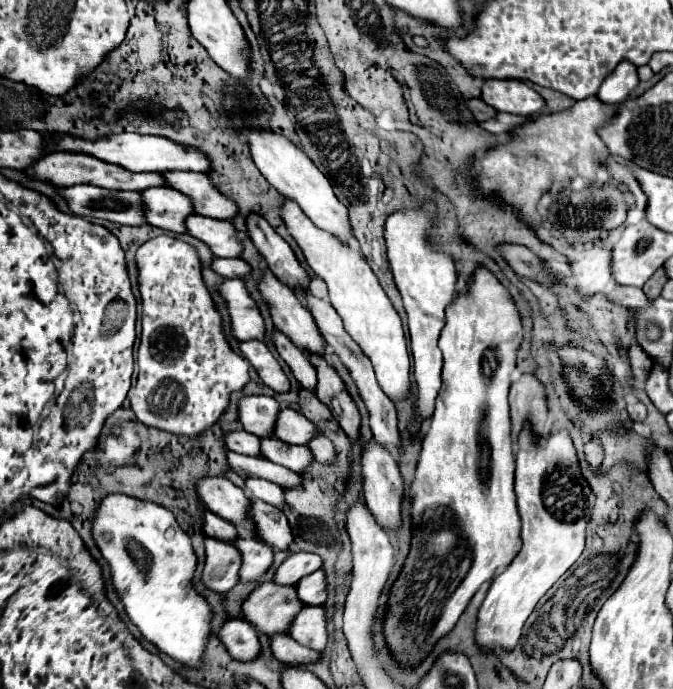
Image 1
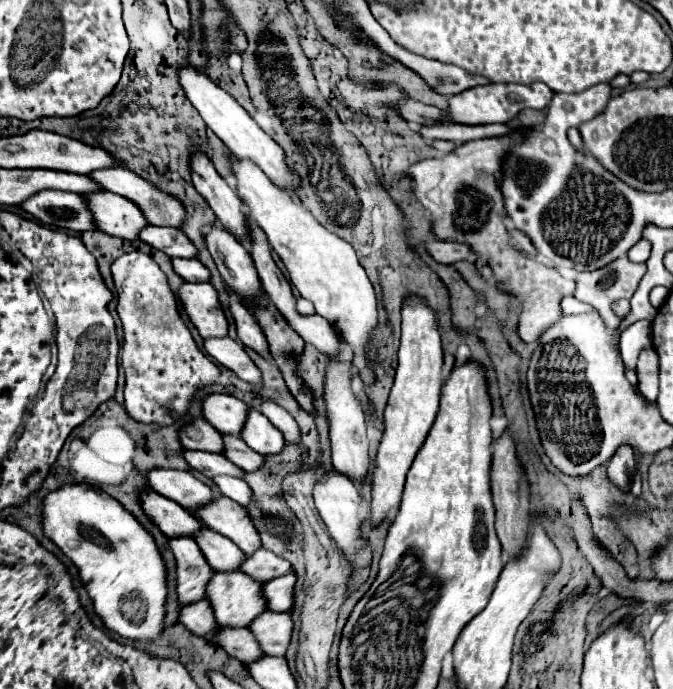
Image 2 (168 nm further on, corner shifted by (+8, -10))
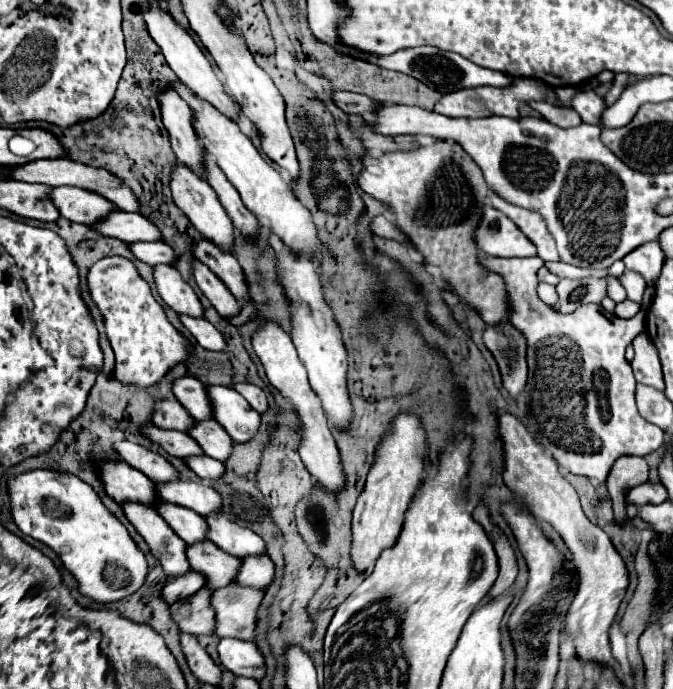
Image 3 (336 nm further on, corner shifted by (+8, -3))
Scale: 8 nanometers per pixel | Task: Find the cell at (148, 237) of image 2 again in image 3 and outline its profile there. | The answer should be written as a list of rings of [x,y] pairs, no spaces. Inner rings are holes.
[[[111,213],[111,217],[95,225],[95,229],[107,237],[117,237],[125,243],[163,241],[163,233],[159,231],[159,227],[141,213]]]

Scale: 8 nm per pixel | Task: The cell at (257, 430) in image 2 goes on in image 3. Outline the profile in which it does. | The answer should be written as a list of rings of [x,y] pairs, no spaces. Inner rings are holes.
[[[209,387],[209,397],[215,409],[215,421],[223,425],[223,429],[237,443],[245,443],[259,433],[261,415],[247,405],[247,399],[241,393],[235,393],[233,387]]]

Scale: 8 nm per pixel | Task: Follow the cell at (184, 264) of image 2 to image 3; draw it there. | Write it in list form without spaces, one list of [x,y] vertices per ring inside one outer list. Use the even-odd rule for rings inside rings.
[[[155,241],[155,243],[133,243],[131,245],[131,251],[135,253],[137,259],[149,263],[149,265],[173,265],[175,261],[175,251],[167,245],[167,243],[161,243],[161,241]]]

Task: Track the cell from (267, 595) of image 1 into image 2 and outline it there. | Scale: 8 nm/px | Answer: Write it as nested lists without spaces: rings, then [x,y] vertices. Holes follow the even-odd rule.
[[[241,570],[215,572],[207,586],[207,598],[219,626],[245,628],[257,614],[267,610],[259,580],[243,574]]]

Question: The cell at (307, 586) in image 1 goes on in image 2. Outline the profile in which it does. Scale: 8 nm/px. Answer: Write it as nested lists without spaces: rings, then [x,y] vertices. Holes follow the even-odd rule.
[[[289,572],[287,576],[279,576],[275,580],[267,580],[267,584],[261,586],[263,598],[267,600],[267,608],[271,608],[273,612],[289,612],[293,604],[293,586],[293,572]]]

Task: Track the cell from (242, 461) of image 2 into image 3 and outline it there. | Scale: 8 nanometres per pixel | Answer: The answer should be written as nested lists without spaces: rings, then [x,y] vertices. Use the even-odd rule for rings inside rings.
[[[211,419],[211,421],[197,421],[195,429],[191,429],[189,433],[205,451],[205,455],[219,459],[219,461],[227,461],[233,453],[233,445],[235,441],[231,441],[231,437],[223,431],[223,427]]]

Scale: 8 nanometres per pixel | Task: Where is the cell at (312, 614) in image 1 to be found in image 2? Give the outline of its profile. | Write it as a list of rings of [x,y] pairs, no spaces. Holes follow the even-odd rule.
[[[261,612],[249,626],[251,634],[259,642],[263,654],[267,656],[285,656],[285,650],[291,640],[293,622],[289,614],[279,612]]]

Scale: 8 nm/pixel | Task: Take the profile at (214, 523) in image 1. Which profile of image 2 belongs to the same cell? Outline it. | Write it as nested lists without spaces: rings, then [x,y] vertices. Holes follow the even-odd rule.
[[[153,490],[143,492],[141,508],[165,536],[193,536],[201,528],[191,512]]]

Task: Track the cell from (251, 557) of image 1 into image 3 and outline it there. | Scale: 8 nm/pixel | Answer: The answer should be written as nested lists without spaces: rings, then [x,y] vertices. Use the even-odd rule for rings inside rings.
[[[163,503],[163,511],[159,509],[159,515],[171,525],[171,529],[175,529],[175,533],[187,545],[195,545],[199,541],[207,541],[209,539],[207,537],[207,533],[209,533],[207,521],[203,521],[203,517],[193,513],[191,509],[183,509],[179,505]]]

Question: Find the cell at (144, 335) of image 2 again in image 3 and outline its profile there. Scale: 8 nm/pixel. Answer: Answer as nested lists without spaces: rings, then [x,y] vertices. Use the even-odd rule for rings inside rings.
[[[107,257],[89,271],[89,291],[105,317],[107,337],[115,351],[115,377],[129,387],[153,387],[179,363],[193,357],[191,341],[179,333],[155,301],[149,283],[139,275],[133,261],[125,257]]]

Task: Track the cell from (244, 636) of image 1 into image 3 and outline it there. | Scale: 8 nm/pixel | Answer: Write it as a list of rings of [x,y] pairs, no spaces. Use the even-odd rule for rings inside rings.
[[[191,571],[183,577],[175,577],[175,579],[169,579],[167,585],[163,587],[163,599],[167,605],[173,605],[181,599],[187,599],[191,597],[193,593],[197,593],[201,587],[205,585],[205,577]]]

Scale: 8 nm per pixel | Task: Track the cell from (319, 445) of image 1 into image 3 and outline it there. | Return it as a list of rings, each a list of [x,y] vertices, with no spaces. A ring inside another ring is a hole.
[[[237,383],[235,385],[235,391],[239,391],[255,411],[259,411],[261,415],[269,411],[269,405],[267,405],[267,395],[263,393],[261,387],[257,385],[251,385],[251,383]]]

